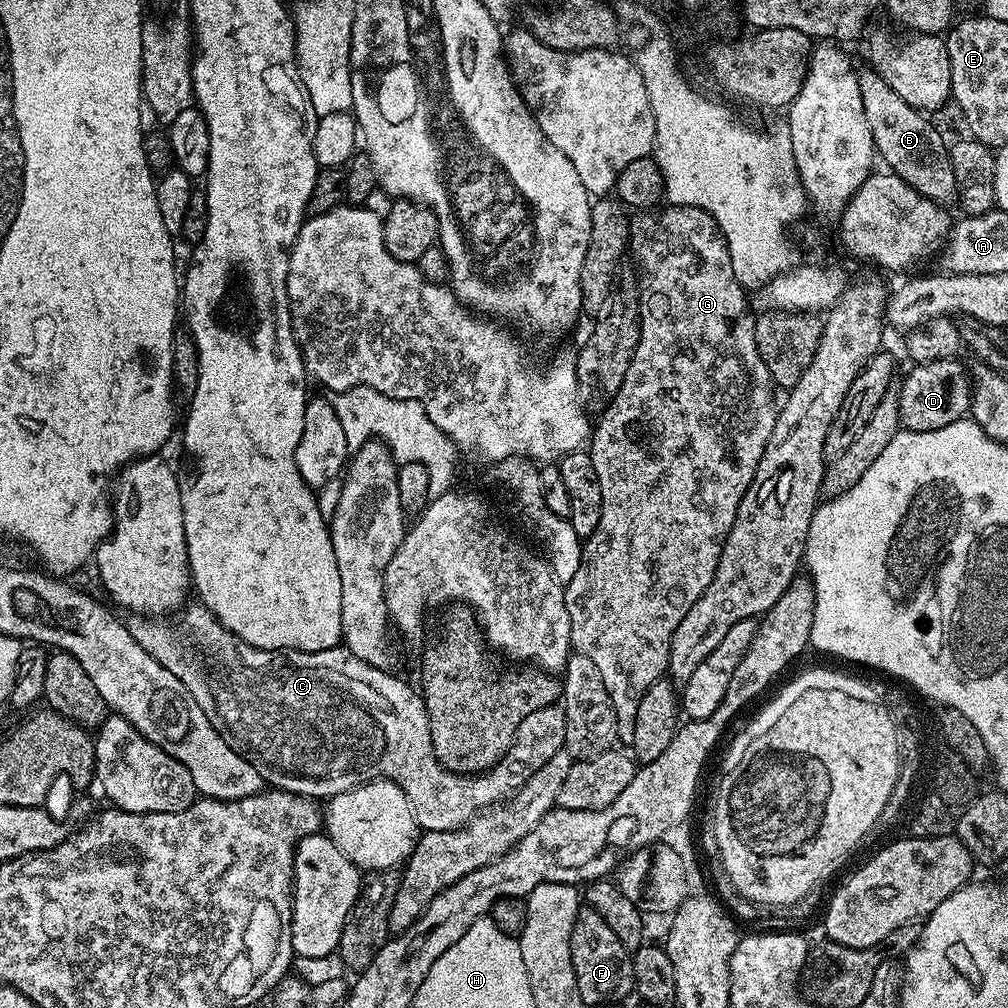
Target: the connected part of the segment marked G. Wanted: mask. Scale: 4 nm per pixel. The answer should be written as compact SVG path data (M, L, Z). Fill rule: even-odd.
M664 206L659 210L648 210L637 216L640 217L637 220L635 217L629 223L628 239L630 256L632 252L633 258L636 259L634 268L638 273L640 337L630 366L626 370L626 378L621 382L615 396L607 401L608 409L601 414L600 421L595 421L592 430L590 451L594 470L598 470L598 486L602 486L602 518L598 518L594 534L590 534L583 541L578 574L574 574L574 578L564 589L566 614L570 614L573 649L586 654L586 658L590 658L594 666L598 666L598 674L602 674L602 682L614 706L616 734L619 743L624 746L631 745L634 738L634 718L638 714L638 702L642 694L668 671L670 644L674 630L678 630L678 622L686 618L686 610L690 610L690 606L698 602L706 586L710 586L714 570L718 570L722 546L734 526L738 506L756 477L758 462L762 462L762 454L766 450L766 442L770 442L770 434L774 434L774 422L778 411L778 404L772 401L772 375L770 370L766 370L766 362L762 362L758 354L756 316L748 309L748 300L744 297L745 289L732 277L728 247L712 215L701 208Z

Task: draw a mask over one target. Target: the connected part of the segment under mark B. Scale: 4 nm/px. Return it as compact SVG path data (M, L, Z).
M862 71L857 75L858 90L862 96L862 110L866 114L866 122L870 122L872 142L876 145L879 159L884 159L887 167L902 182L906 182L920 196L941 206L957 199L956 179L952 170L952 158L949 145L944 145L940 132L927 120L927 115L910 107L877 72Z

